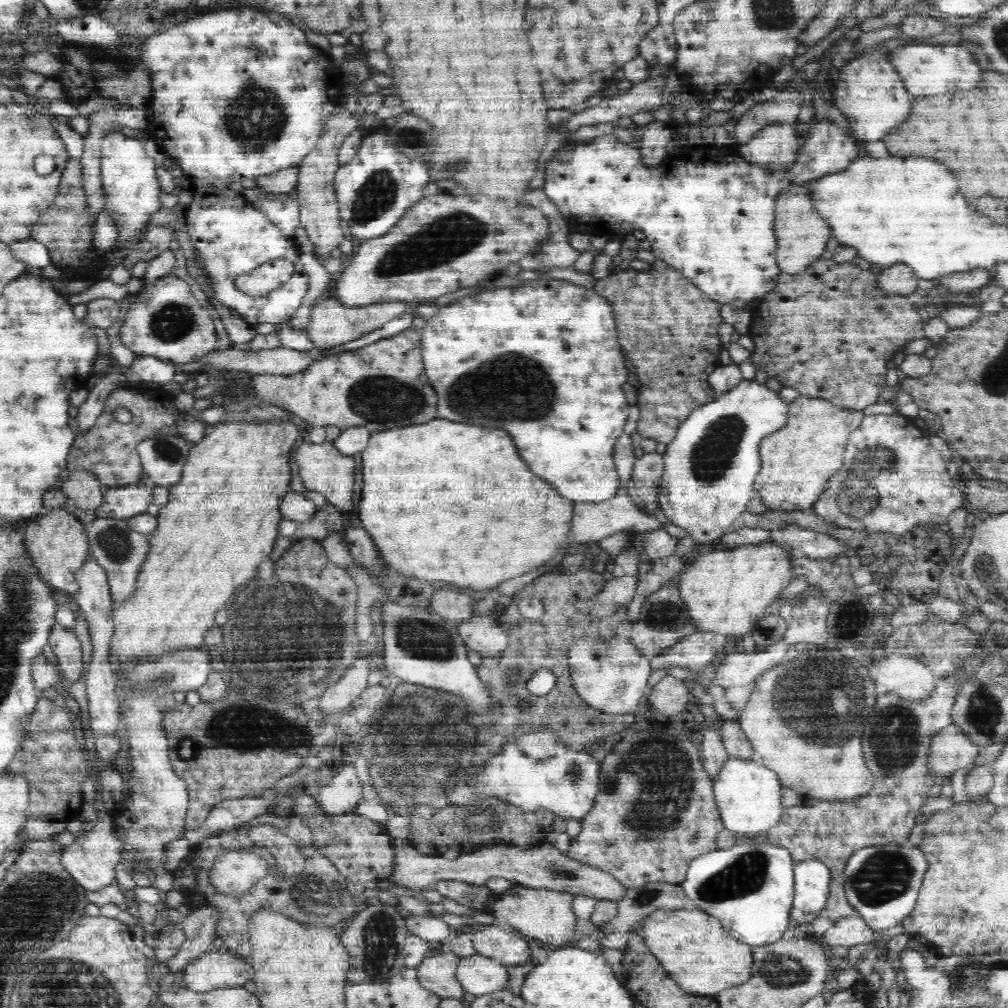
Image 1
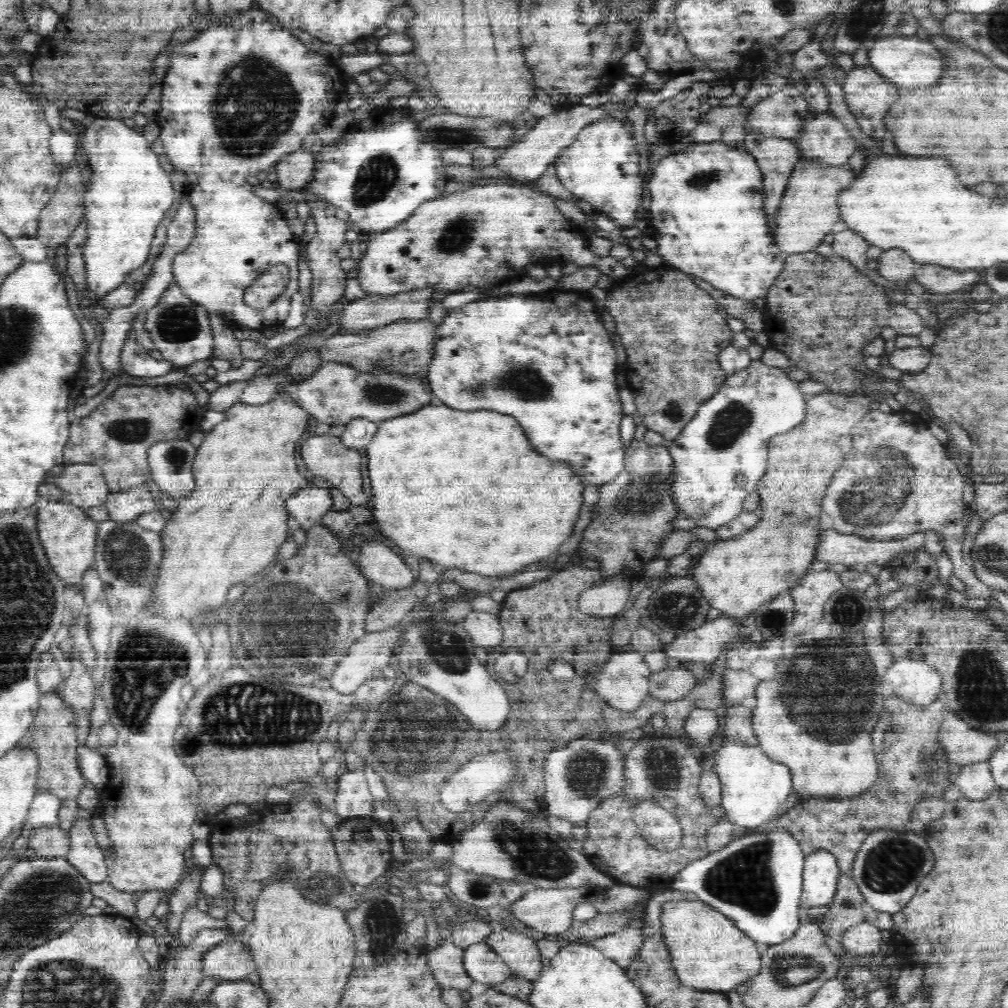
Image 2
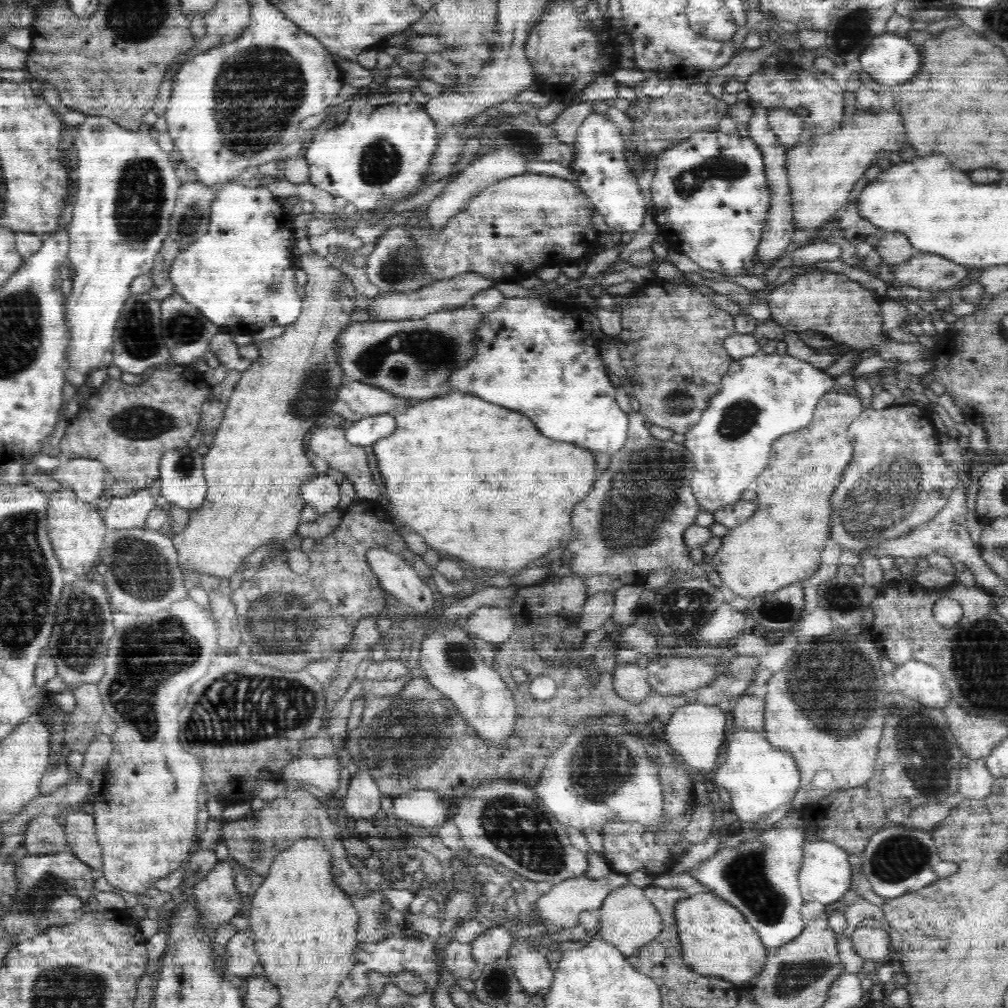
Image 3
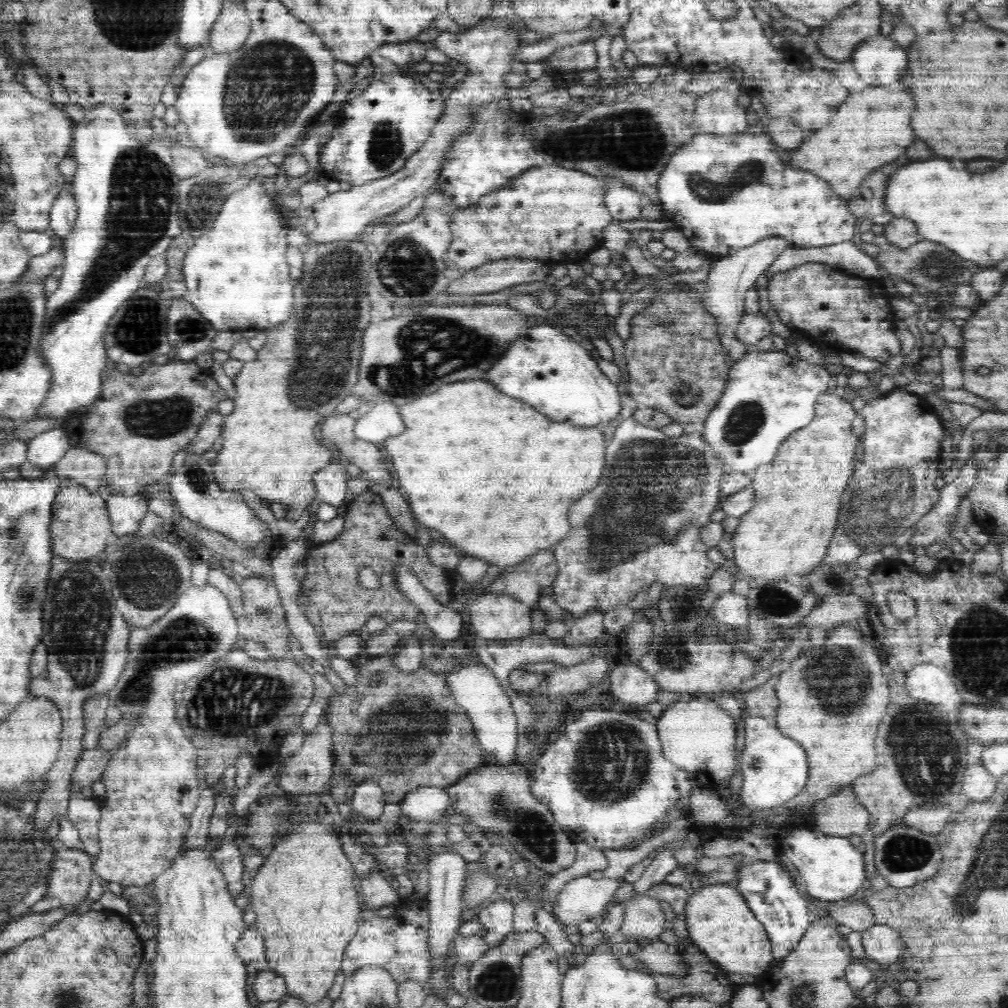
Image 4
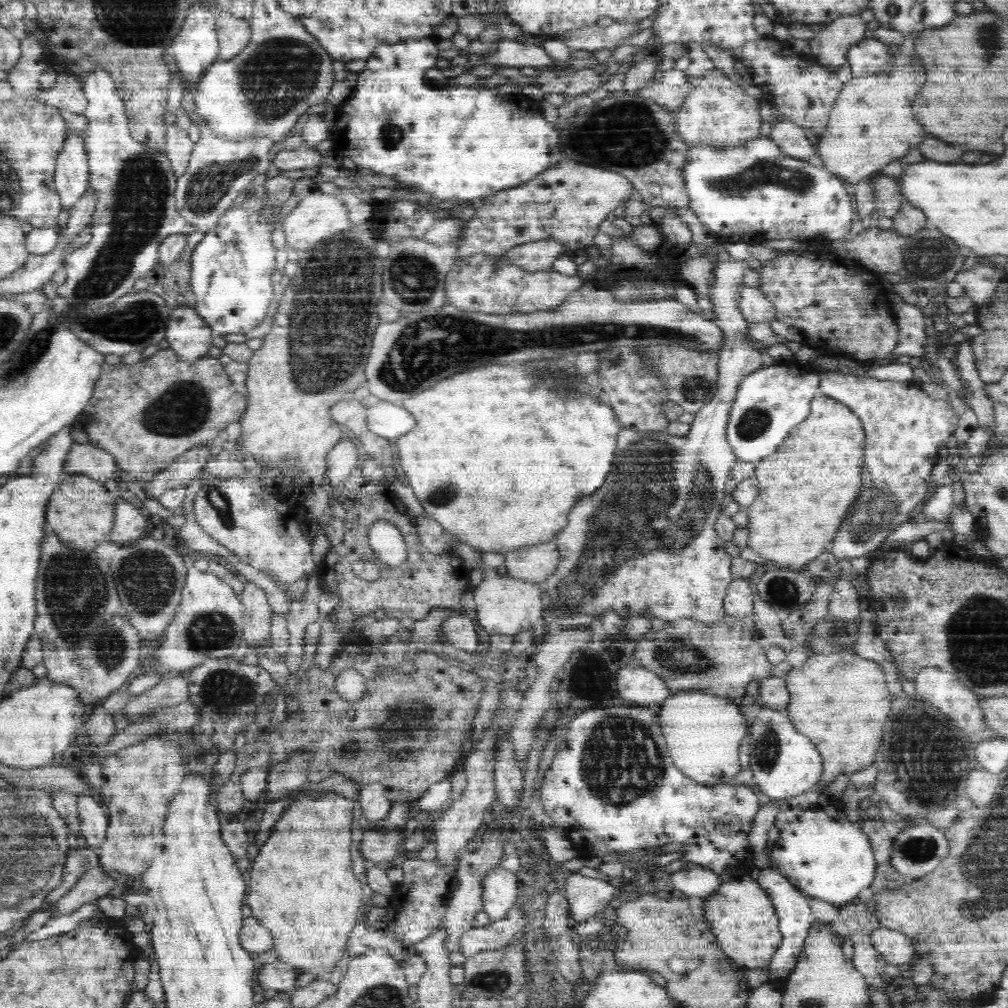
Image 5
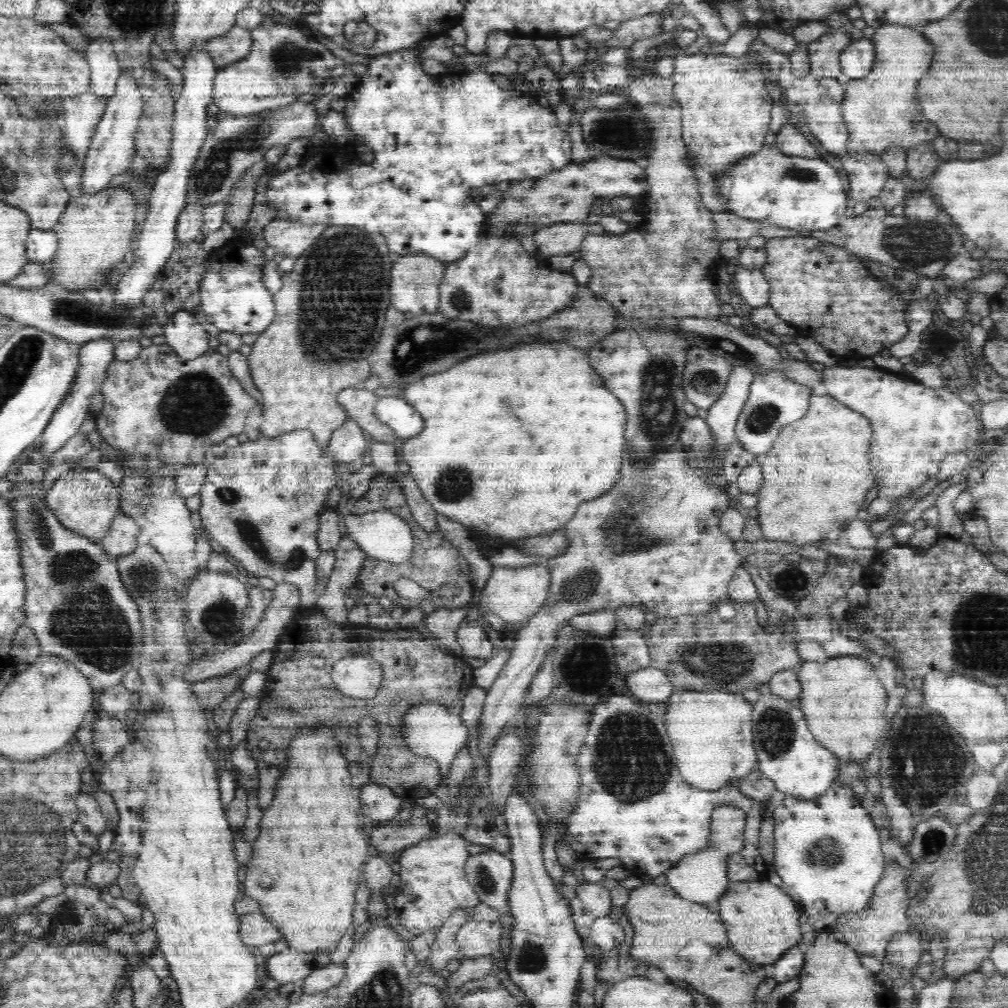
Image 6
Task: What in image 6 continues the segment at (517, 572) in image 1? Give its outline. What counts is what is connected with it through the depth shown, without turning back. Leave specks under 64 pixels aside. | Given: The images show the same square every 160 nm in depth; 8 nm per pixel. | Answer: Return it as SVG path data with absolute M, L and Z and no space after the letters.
M568 342L558 344L534 344L534 346L522 346L516 350L504 350L498 354L484 354L470 358L446 372L428 376L420 380L418 384L412 382L403 393L403 399L414 406L424 417L424 428L419 435L404 439L401 458L409 466L411 477L418 483L424 498L432 505L432 508L442 516L460 522L468 529L470 534L491 534L494 538L504 538L506 541L516 538L535 537L549 534L562 529L574 516L579 506L586 501L607 493L620 478L622 462L622 446L624 446L624 428L626 428L626 412L624 406L618 402L614 394L610 394L600 376L590 368L586 362L586 352L578 350Z

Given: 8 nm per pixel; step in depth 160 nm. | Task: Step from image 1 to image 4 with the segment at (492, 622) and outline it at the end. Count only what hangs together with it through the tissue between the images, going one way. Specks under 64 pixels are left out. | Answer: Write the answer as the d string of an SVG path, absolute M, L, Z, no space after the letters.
M481 594L469 607L472 630L487 640L522 639L532 631L532 609L510 594Z

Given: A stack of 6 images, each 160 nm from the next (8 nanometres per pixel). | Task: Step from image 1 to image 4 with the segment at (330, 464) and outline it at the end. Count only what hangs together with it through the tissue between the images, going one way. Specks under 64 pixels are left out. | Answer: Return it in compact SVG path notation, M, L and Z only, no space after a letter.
M331 414L320 425L319 432L321 433L322 441L328 441L334 449L338 449L338 453L345 461L355 464L361 470L361 476L374 484L381 484L384 486L391 486L392 472L388 471L388 464L384 460L386 458L382 455L382 450L376 447L375 443L369 441L362 441L356 439L355 436L355 422L350 415Z

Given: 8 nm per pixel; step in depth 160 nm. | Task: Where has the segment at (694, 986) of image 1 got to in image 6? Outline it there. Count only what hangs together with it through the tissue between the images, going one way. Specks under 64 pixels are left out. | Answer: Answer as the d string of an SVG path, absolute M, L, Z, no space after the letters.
M768 880L730 882L727 891L716 901L716 909L736 954L770 968L788 949L804 939L799 906L795 904L782 887Z

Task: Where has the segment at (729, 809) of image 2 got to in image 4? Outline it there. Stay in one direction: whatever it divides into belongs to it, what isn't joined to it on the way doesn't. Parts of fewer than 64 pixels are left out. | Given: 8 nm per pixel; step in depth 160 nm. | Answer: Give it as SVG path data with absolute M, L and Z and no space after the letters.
M744 717L742 722L742 748L740 753L740 776L742 788L740 800L744 808L753 814L780 806L805 788L808 782L807 751L796 742L786 738L776 724L760 717Z

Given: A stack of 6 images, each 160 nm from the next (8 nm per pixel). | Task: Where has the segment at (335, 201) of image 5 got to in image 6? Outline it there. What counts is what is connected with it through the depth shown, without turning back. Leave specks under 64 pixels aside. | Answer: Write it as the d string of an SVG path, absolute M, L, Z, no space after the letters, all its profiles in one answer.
M278 216L270 225L264 228L262 234L266 239L268 246L275 249L275 252L287 253L290 257L303 255L308 251L308 248L314 246L314 242L329 228L326 225L297 225L296 222L286 222L285 217Z

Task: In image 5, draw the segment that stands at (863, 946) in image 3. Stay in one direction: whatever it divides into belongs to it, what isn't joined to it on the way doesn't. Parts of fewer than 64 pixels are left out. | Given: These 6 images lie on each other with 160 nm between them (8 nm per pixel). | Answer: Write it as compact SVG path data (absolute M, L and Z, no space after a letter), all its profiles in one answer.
M882 927L874 930L871 941L887 964L899 965L916 960L914 942L906 934Z

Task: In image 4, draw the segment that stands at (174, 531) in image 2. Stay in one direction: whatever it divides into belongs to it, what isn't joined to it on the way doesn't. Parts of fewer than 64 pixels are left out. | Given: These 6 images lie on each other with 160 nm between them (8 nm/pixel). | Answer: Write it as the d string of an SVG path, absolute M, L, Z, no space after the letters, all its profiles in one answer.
M335 241L312 244L308 248L303 254L303 274L293 290L295 302L292 318L267 330L267 340L257 350L256 360L243 363L242 370L233 379L235 407L232 413L223 417L221 436L224 442L212 462L215 481L220 483L222 491L242 496L244 490L251 490L268 505L274 502L284 504L285 518L288 520L298 520L314 502L317 492L311 480L316 472L332 462L334 458L330 456L335 455L326 448L306 450L316 448L312 432L318 424L322 424L322 418L310 416L334 414L338 404L350 396L359 377L362 332L373 323L372 302L368 296L375 292L368 278L371 253L367 244L368 241Z

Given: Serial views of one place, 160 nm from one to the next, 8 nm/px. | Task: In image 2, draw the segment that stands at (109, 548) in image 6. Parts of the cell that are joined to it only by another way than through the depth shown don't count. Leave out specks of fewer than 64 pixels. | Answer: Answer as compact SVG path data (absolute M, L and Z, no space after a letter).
M146 484L122 492L109 493L105 506L109 512L109 520L114 523L134 522L141 514L158 511L156 501Z

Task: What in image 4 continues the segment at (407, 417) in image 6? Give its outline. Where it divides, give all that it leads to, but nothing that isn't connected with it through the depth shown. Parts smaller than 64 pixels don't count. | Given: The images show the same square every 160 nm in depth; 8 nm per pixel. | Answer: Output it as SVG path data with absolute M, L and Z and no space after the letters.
M376 401L376 405L370 408L365 415L355 422L356 439L369 441L372 443L382 443L388 438L402 434L405 429L405 424L401 419L399 408L393 402Z

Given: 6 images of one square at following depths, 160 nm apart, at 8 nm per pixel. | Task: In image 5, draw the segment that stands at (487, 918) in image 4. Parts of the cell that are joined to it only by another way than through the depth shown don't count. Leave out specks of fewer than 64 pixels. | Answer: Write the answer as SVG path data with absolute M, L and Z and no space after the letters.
M496 866L488 872L488 876L481 883L482 908L492 923L505 917L516 902L516 898L521 895L516 875L517 873Z

